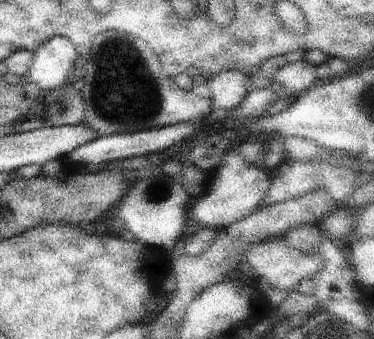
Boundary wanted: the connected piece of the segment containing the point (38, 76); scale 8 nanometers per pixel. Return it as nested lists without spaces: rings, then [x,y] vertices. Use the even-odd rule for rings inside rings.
[[[53,36],[34,51],[28,75],[41,91],[57,90],[72,79],[75,61],[79,61],[77,47],[65,36]]]

